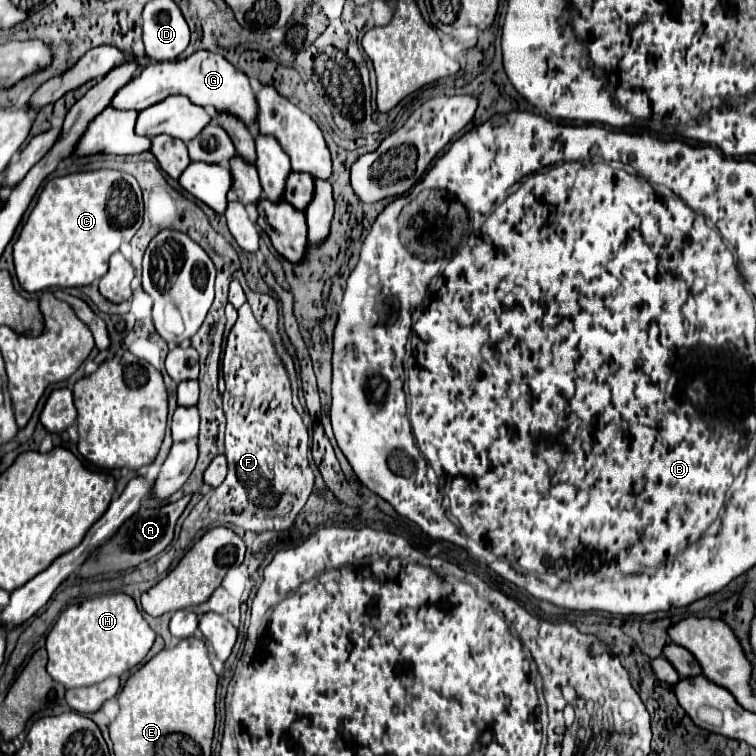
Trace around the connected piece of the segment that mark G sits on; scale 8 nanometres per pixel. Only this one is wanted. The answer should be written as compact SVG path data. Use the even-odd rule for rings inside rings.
M198 50L192 56L176 62L146 64L136 78L132 78L124 88L120 88L114 94L110 108L140 112L156 102L162 102L170 94L182 94L182 96L188 96L194 104L212 106L218 112L222 110L230 112L240 120L244 120L246 126L252 126L256 120L256 96L248 82L248 76L236 72L234 66L228 60L224 60L224 56L208 50Z

